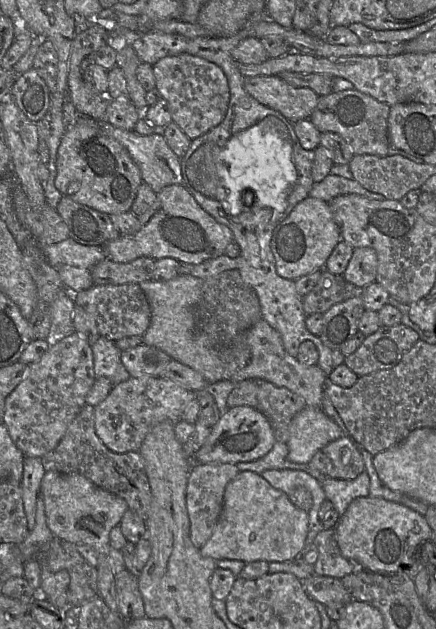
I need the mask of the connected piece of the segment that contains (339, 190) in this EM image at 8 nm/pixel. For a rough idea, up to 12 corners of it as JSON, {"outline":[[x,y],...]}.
{"outline":[[329,174],[313,184],[309,196],[329,202],[356,194],[386,199],[354,179]]}

